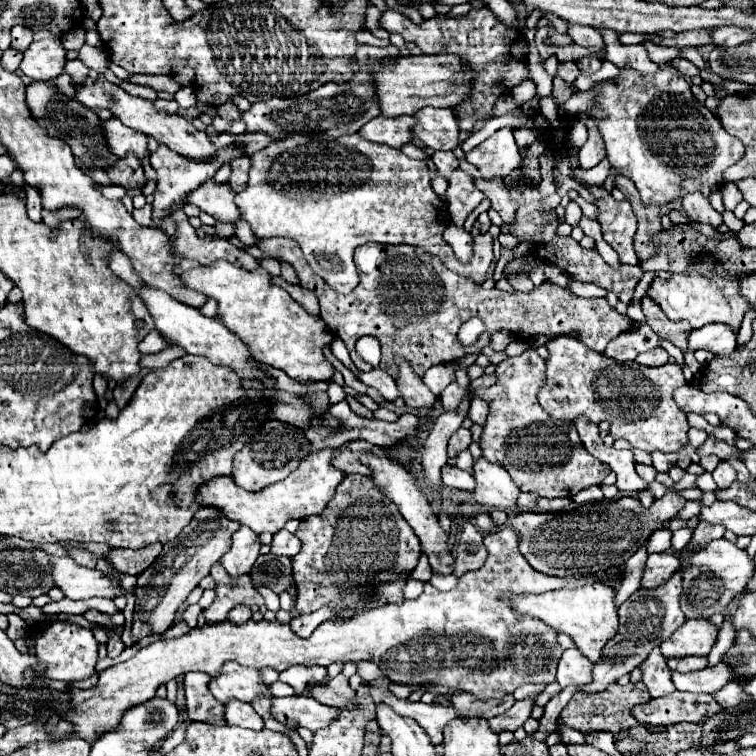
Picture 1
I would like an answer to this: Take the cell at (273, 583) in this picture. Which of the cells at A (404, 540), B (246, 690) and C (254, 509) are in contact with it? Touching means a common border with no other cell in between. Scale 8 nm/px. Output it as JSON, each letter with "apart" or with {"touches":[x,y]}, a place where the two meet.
{"A":{"touches":[292,574]},"B":"apart","C":"apart"}

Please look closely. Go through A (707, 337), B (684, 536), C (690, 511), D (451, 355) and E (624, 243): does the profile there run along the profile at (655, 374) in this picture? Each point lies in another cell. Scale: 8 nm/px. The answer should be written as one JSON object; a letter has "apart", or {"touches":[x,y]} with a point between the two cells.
{"A":"apart","B":"apart","C":"apart","D":{"touches":[589,346]},"E":"apart"}

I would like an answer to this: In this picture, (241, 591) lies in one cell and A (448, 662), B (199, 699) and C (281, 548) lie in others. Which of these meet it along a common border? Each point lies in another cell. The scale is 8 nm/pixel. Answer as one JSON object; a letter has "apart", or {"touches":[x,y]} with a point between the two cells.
{"A":{"touches":[217,622]},"B":"apart","C":"apart"}

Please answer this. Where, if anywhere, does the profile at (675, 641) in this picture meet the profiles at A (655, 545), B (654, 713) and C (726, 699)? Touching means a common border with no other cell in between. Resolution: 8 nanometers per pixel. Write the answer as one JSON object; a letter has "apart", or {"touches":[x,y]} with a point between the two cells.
{"A":"apart","B":"apart","C":"apart"}

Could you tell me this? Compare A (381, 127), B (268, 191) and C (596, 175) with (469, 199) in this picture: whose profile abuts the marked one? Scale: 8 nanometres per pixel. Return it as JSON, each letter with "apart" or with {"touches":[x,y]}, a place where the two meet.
{"A":"apart","B":{"touches":[448,211]},"C":"apart"}

